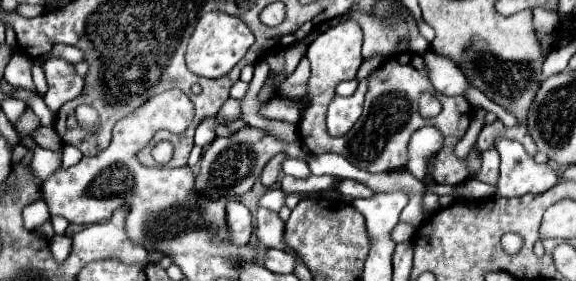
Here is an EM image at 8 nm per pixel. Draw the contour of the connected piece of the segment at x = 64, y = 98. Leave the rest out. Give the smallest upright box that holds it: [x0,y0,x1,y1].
[43,59,83,113]

